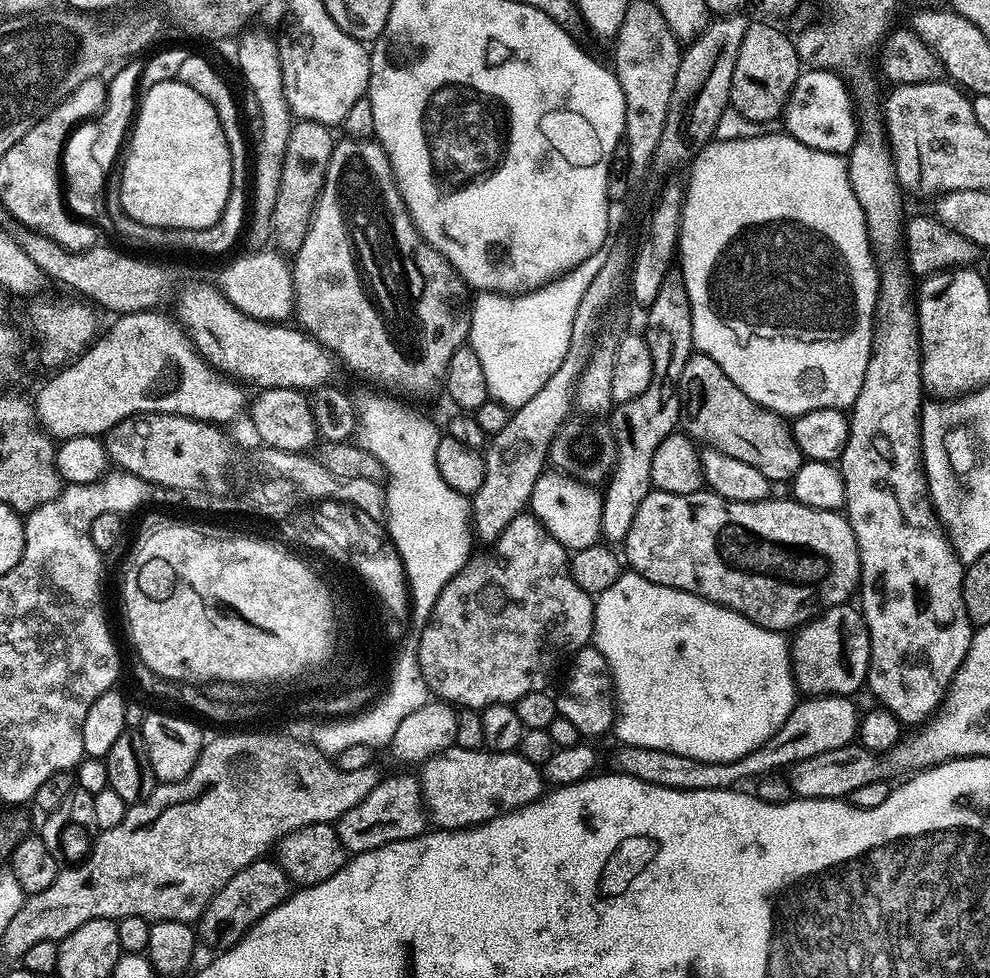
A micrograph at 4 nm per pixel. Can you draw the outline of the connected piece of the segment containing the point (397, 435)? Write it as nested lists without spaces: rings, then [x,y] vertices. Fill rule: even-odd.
[[[372,398],[359,405],[358,408],[358,444],[370,454],[374,454],[386,472],[386,516],[388,512],[388,528],[392,531],[391,543],[400,555],[404,564],[404,574],[408,584],[410,604],[416,608],[416,616],[420,620],[432,617],[438,596],[449,582],[469,563],[468,556],[474,540],[470,533],[470,500],[458,494],[458,490],[450,490],[446,482],[442,482],[442,474],[438,474],[438,442],[441,433],[436,432],[434,425],[426,417],[412,412],[404,412],[378,398]]]

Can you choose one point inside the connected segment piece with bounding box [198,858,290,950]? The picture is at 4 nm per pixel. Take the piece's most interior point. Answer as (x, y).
(252, 893)

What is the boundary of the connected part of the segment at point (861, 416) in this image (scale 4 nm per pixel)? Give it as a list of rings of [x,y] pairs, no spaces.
[[[885,275],[872,357],[866,366],[862,390],[850,409],[846,450],[842,450],[838,467],[846,486],[844,508],[860,546],[858,607],[864,613],[870,634],[870,666],[866,688],[876,695],[875,703],[892,712],[904,726],[923,725],[943,705],[952,686],[952,676],[960,669],[972,648],[974,631],[972,619],[966,614],[966,602],[962,598],[966,566],[952,549],[948,535],[936,516],[936,509],[932,507],[932,500],[928,497],[919,416],[920,395],[925,395],[925,392],[924,379],[920,377],[917,301],[913,293],[912,296],[908,293],[908,284],[902,277]]]

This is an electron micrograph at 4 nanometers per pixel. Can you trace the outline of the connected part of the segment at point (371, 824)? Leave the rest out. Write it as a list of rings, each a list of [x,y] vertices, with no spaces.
[[[412,775],[381,779],[374,786],[374,790],[370,790],[370,794],[366,794],[366,798],[358,802],[358,806],[346,810],[346,814],[342,814],[340,819],[335,821],[334,827],[349,853],[355,854],[378,850],[390,842],[422,836],[429,824],[430,813],[424,801],[424,788],[419,779]]]

